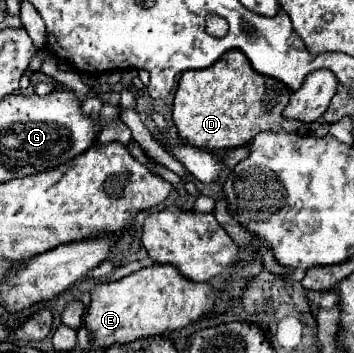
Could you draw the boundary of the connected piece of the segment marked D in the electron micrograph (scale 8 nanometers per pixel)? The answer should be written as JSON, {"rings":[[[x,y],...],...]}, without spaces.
{"rings":[[[228,50],[214,66],[206,70],[188,70],[182,74],[176,94],[172,118],[182,140],[204,150],[228,150],[246,146],[258,132],[296,132],[308,124],[282,116],[290,100],[284,82],[258,74],[246,60],[244,52]]]}

